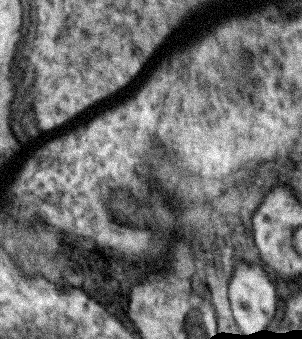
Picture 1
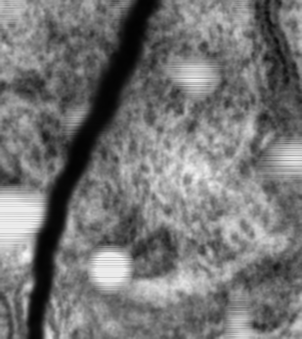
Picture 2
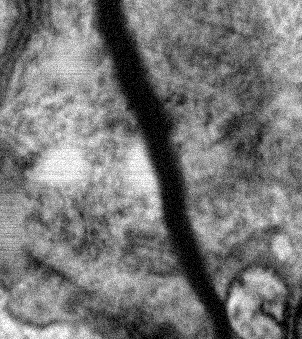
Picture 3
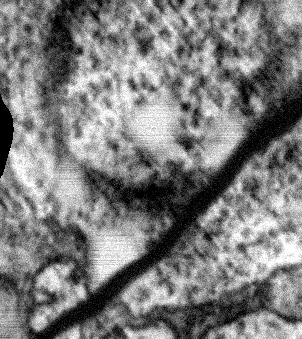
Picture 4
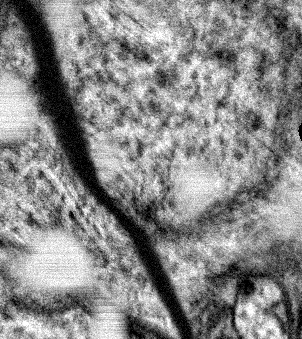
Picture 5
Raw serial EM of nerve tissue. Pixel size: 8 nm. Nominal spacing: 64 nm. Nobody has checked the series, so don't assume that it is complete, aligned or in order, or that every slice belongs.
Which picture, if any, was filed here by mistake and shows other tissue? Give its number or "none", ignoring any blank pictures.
none

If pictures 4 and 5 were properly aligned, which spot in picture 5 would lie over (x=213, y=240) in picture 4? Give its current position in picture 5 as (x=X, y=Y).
(x=117, y=255)

